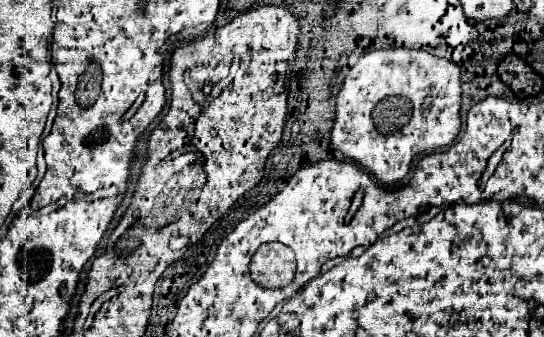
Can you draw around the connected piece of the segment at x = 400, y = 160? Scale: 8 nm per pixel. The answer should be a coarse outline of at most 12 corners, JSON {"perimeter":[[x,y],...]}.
{"perimeter":[[370,51],[332,147],[398,183],[460,133],[460,67]]}

